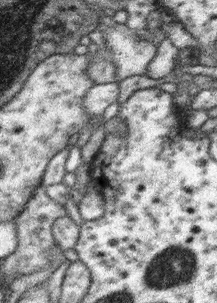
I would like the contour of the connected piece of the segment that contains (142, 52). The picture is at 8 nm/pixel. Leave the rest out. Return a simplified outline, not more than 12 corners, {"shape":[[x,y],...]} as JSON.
{"shape":[[127,25],[103,33],[117,82],[147,75],[157,55],[153,43],[142,41]]}

